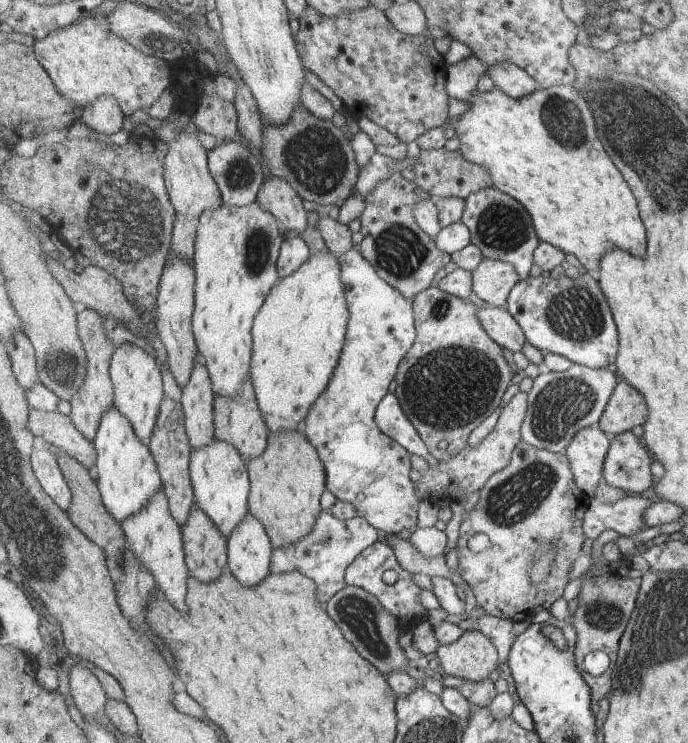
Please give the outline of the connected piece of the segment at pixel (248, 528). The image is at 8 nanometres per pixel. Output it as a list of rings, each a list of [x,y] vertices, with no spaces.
[[[253,514],[228,539],[228,556],[229,568],[243,586],[257,586],[269,576],[274,547],[263,524]]]

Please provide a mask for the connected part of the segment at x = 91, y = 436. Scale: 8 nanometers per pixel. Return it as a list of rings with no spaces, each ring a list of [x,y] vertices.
[[[94,309],[82,311],[79,314],[79,330],[81,330],[85,350],[87,350],[88,366],[83,388],[79,388],[79,392],[69,401],[72,407],[69,416],[73,425],[85,436],[85,439],[94,442],[102,426],[103,418],[115,406],[116,397],[114,383],[110,376],[110,363],[116,349],[113,348],[111,340],[105,336],[105,326],[101,322],[100,314]]]

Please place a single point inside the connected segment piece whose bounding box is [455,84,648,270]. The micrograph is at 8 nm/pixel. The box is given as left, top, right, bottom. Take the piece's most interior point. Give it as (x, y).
(543, 150)

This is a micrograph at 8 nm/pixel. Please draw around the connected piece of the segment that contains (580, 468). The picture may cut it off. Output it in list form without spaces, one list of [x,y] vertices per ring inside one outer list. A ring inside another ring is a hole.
[[[594,425],[581,432],[565,453],[570,459],[577,487],[591,499],[605,480],[604,467],[611,444],[600,426]]]

